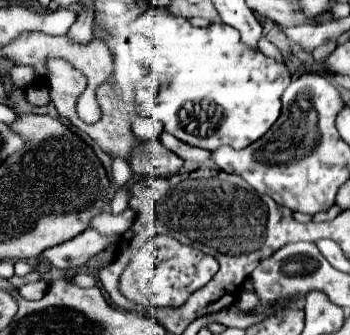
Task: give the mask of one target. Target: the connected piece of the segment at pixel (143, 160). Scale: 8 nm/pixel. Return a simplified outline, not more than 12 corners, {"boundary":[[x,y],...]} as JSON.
{"boundary":[[159,141],[133,151],[129,165],[143,177],[171,177],[183,159]]}

